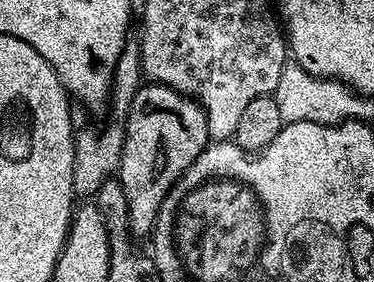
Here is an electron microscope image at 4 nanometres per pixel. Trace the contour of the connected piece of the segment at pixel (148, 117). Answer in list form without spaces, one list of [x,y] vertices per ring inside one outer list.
[[[143,84],[123,119],[125,139],[119,181],[129,205],[129,229],[134,235],[152,235],[153,225],[167,192],[181,173],[205,151],[211,139],[201,106],[170,86]]]

